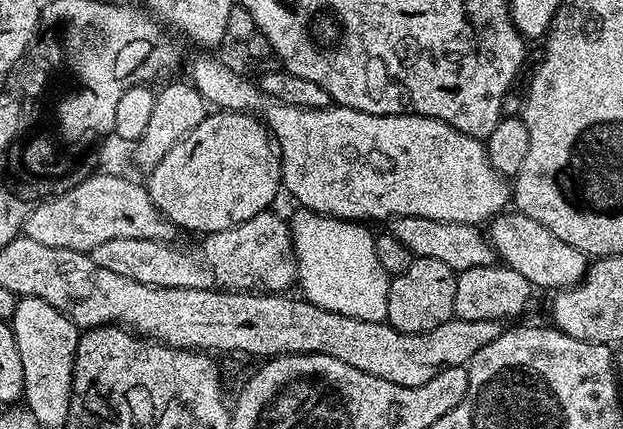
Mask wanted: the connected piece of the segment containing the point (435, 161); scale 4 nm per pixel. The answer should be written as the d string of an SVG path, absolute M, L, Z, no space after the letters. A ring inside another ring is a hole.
M200 54L204 55L198 56L192 63L191 85L198 89L198 93L202 93L202 97L213 108L223 109L225 111L259 112L274 140L275 146L278 148L280 178L282 180L283 190L285 192L289 191L300 202L299 206L301 208L316 211L319 215L330 215L334 219L346 219L349 221L369 221L368 219L387 221L397 219L400 215L405 215L406 217L430 217L434 221L458 221L459 223L484 225L501 214L507 208L504 206L509 206L512 198L512 189L509 180L505 176L499 175L494 169L494 165L490 165L488 148L481 140L470 137L466 133L462 133L442 121L431 119L430 117L422 117L421 115L375 115L374 113L362 113L358 109L350 109L349 107L341 107L339 105L311 107L310 109L302 109L298 105L286 105L282 101L272 99L269 95L263 94L253 80L251 83L246 76L239 75L234 68L227 67L220 59L215 59L212 56L215 54Z

